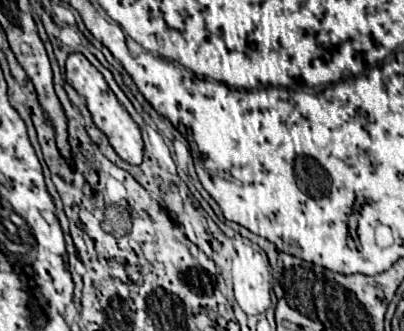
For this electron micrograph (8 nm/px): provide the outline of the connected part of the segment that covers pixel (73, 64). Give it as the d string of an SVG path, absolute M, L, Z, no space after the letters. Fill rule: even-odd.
M70 54L66 60L66 78L68 82L74 86L74 90L86 98L86 106L92 114L94 124L106 134L110 146L116 150L116 154L126 160L128 164L142 164L142 150L144 150L144 142L142 142L142 134L140 128L136 126L136 122L130 118L130 114L120 106L120 102L116 100L114 92L108 88L104 76L86 60L84 54Z

